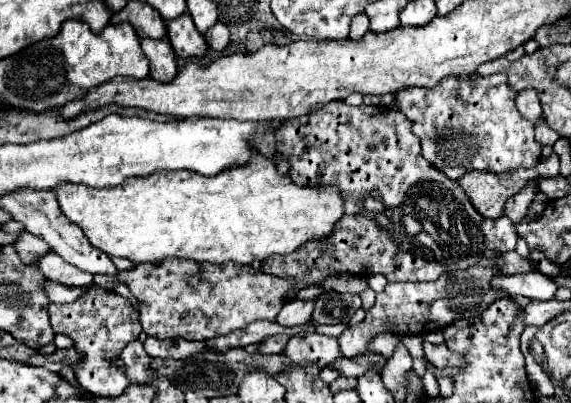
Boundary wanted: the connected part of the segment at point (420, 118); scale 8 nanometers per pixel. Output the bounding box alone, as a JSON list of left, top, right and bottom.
[395,73,541,179]

